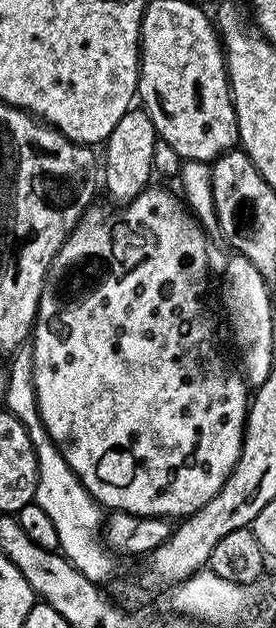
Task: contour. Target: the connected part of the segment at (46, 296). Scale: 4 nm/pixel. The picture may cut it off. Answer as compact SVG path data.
M147 186L140 195L128 201L119 211L122 212L119 216L105 216L98 206L87 208L82 219L62 243L62 248L50 264L38 303L38 316L34 320L34 393L38 413L52 442L60 454L64 454L64 462L68 462L70 469L78 475L90 497L97 500L103 509L141 516L185 518L200 510L204 502L212 502L212 498L216 498L220 486L224 486L228 474L232 474L240 458L242 435L246 432L248 384L237 371L234 373L226 365L214 341L214 320L206 309L206 279L210 276L210 256L206 253L207 233L177 195L174 197L172 193L154 187Z

